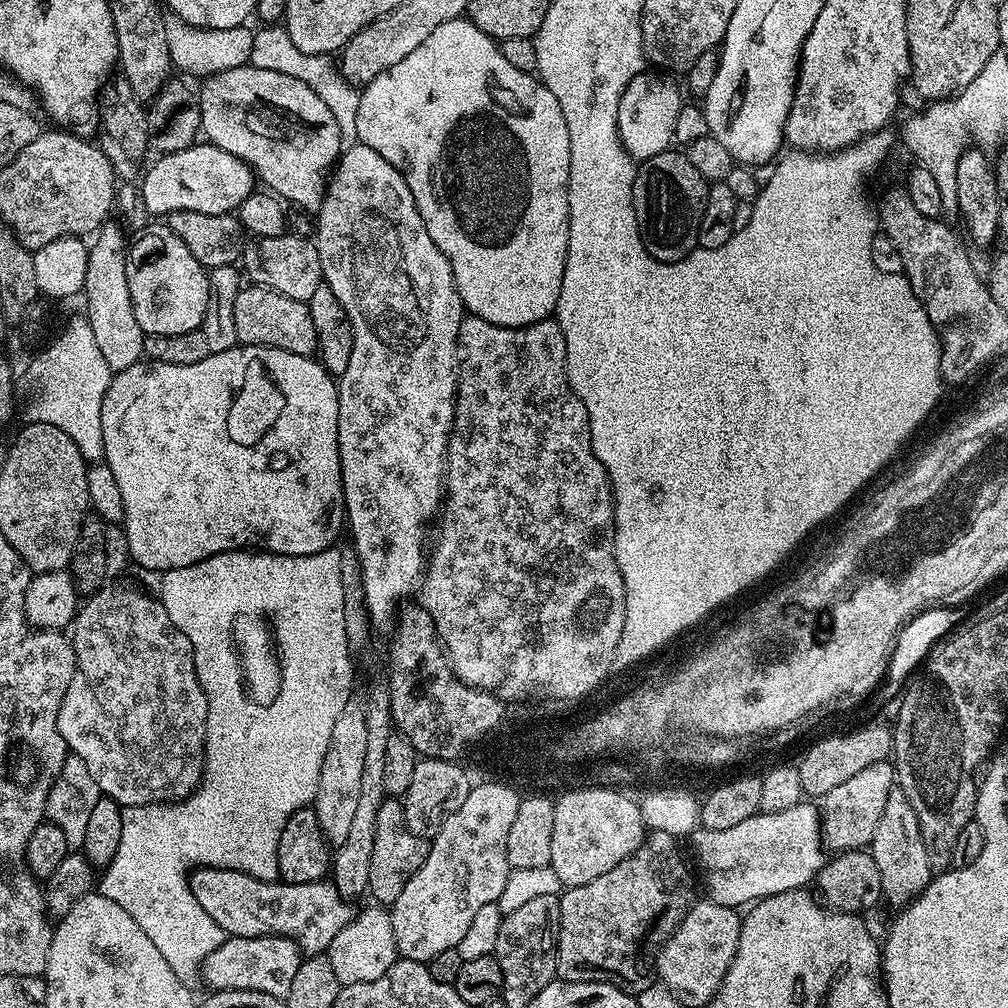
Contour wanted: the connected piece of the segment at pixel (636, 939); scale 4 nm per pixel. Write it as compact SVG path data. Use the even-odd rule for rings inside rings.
M649 831L644 837L644 844L638 846L634 854L618 862L614 870L598 874L594 882L564 888L559 893L560 929L556 935L556 974L559 979L600 980L633 994L639 994L654 983L654 960L644 949L644 935L663 912L668 915L669 925L679 924L694 900L688 889L688 868L676 844L679 844L677 837L670 833Z

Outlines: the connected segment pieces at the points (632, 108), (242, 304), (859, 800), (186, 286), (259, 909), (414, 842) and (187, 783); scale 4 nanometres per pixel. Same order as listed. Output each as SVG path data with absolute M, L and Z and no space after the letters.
M642 70L626 86L620 96L618 128L624 149L632 159L643 162L673 147L676 135L674 125L678 122L678 110L686 103L685 93L676 85L677 77L660 70Z
M241 287L234 300L234 330L237 341L244 346L277 348L290 356L312 358L317 355L314 320L310 318L307 303L269 292L267 288Z
M879 760L842 782L821 799L821 841L832 852L859 851L865 849L873 838L883 807L895 785L895 765Z
M152 223L156 224L150 225L149 228L142 229L136 237L131 237L128 246L128 257L126 258L126 286L130 286L130 302L134 306L134 318L138 318L138 326L144 331L145 337L169 336L170 334L195 332L203 325L206 306L208 305L208 272L198 262L198 258L194 258L194 254L190 254L190 250L186 250L186 242L182 242L182 238L178 238L178 234L174 234L167 223Z
M193 868L188 885L198 906L228 936L285 936L293 940L301 953L318 956L327 953L334 934L351 922L354 908L327 879L305 884L285 884L276 880L259 880L245 872L225 868Z
M386 798L382 806L378 806L378 826L374 834L374 855L370 857L370 882L367 895L373 896L380 906L391 906L402 894L406 882L414 878L414 874L426 862L430 844L425 837L414 834L406 824L404 805L399 799Z
M116 582L111 586L105 586L99 592L91 593L81 603L74 623L70 628L70 639L72 649L76 655L74 662L74 678L70 678L66 686L66 698L62 698L62 706L58 710L58 730L66 742L71 755L82 758L86 762L86 767L90 770L94 782L98 782L101 793L115 800L117 804L125 809L132 809L134 806L143 804L158 804L161 802L179 802L185 800L189 794L200 784L200 779L204 773L204 739L206 738L206 714L208 713L208 703L206 694L198 682L196 673L196 659L194 658L194 646L174 622L170 622L170 614L162 606L162 602L155 596L147 596L144 592L139 592L136 588L131 588L128 584Z

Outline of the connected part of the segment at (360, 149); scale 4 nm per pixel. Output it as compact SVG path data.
M356 143L353 148L344 148L339 160L336 161L334 171L331 173L328 181L328 191L324 193L324 201L320 207L320 211L314 216L314 243L318 250L318 258L322 262L322 274L324 275L323 283L330 286L330 290L334 290L334 298L338 298L338 302L342 302L342 310L346 310L348 321L352 327L352 353L350 354L350 366L346 366L346 374L342 374L338 378L338 395L340 405L338 406L338 446L340 447L340 487L342 489L342 505L348 511L348 520L346 516L346 524L352 527L352 544L357 556L360 558L360 569L362 570L362 586L364 587L364 605L368 608L369 621L384 624L395 621L398 616L398 609L402 602L407 601L407 596L415 597L418 589L424 578L424 569L426 567L426 544L424 548L424 539L427 538L428 532L424 527L431 522L432 519L437 519L438 513L442 508L442 501L446 496L446 457L448 455L448 441L452 434L452 429L456 422L456 382L458 379L458 341L460 339L460 327L466 315L466 309L462 298L456 289L454 282L454 274L450 262L446 258L446 254L442 254L442 250L438 250L438 246L434 246L434 238L430 238L430 234L426 230L426 222L422 222L422 214L418 214L418 206L414 202L414 194L410 194L410 186L406 186L406 182L402 178L402 174L398 170L394 170L394 166L390 166L390 162L386 162L386 158L382 158L382 154L374 154L374 150L370 150L370 146L362 143Z

